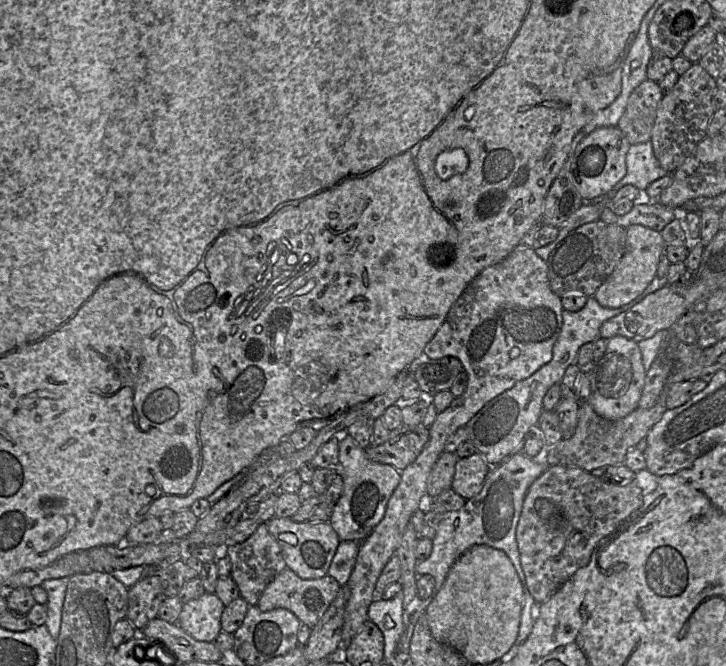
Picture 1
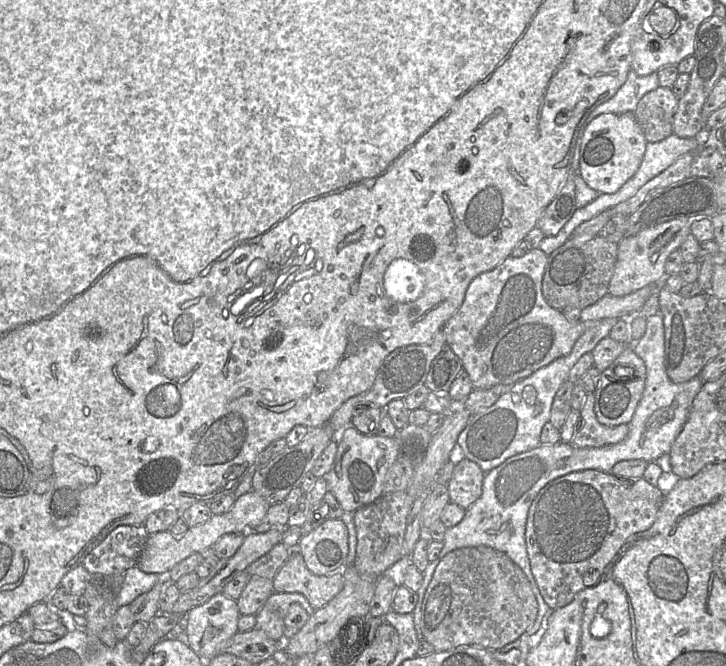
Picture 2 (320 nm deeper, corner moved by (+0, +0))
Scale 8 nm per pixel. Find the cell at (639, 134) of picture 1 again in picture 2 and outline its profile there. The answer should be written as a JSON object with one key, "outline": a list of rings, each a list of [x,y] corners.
{"outline":[[[661,86],[640,99],[633,114],[647,142],[659,142],[673,134],[678,101],[672,89]]]}

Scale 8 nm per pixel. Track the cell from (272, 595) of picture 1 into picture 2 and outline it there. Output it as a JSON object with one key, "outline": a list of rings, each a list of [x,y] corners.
{"outline":[[[291,550],[289,558],[272,580],[276,593],[300,593],[315,609],[332,600],[343,588],[342,572],[316,575],[305,565],[301,553]]]}

